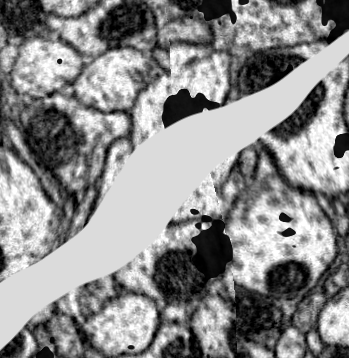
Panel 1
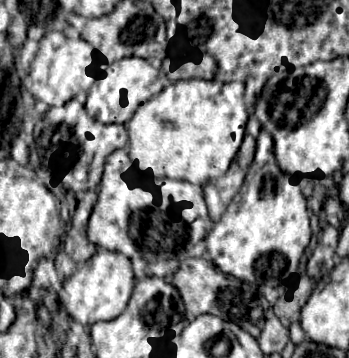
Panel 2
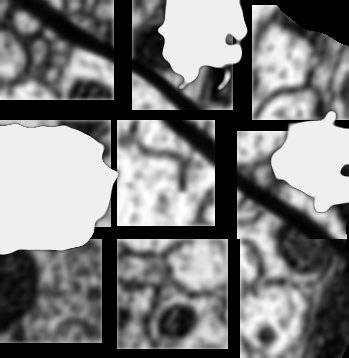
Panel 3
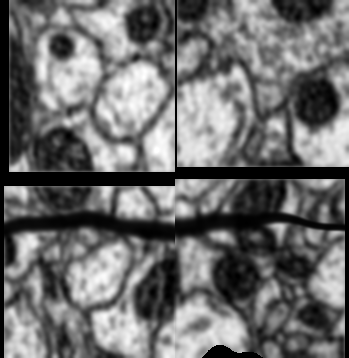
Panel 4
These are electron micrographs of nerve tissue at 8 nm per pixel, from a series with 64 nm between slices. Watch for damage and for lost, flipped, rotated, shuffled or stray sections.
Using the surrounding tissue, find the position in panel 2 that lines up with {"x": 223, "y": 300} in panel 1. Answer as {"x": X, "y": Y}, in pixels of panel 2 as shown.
{"x": 206, "y": 260}

